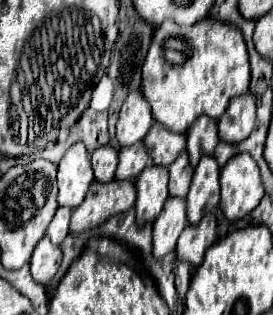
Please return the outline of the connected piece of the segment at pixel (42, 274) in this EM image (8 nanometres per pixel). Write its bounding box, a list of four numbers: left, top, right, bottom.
[29,237,61,285]

